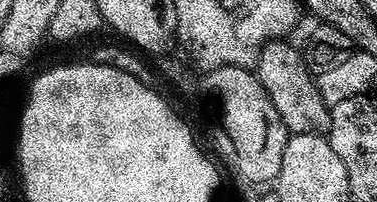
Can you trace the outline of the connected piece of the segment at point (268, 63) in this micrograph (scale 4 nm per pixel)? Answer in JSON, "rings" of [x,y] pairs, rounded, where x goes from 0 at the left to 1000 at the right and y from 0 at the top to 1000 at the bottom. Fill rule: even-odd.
{"rings":[[[727,193],[692,228],[676,327],[682,386],[708,450],[740,589],[769,663],[825,658],[844,634],[841,594],[854,594],[867,525],[841,450],[841,411],[825,327],[809,297],[806,257],[767,208],[767,193]]]}

